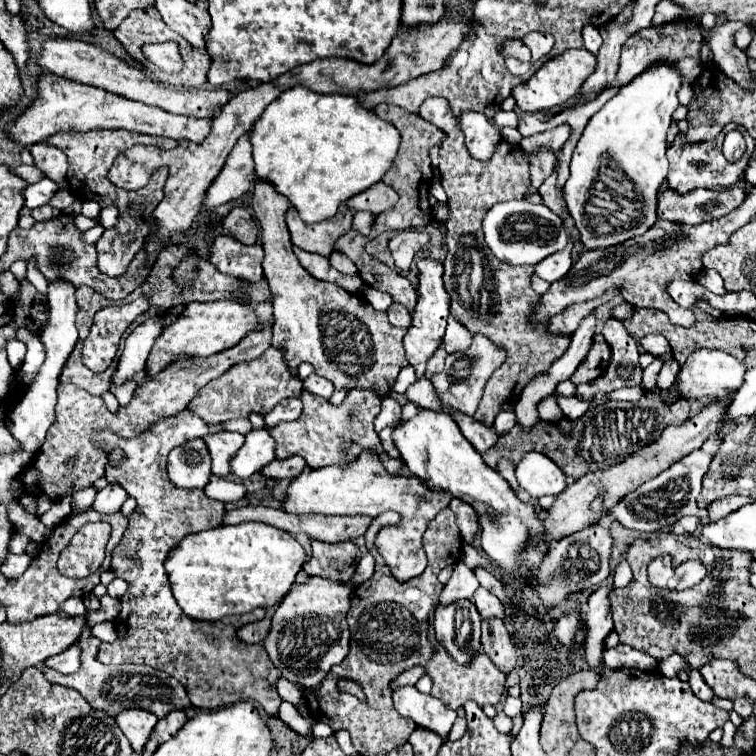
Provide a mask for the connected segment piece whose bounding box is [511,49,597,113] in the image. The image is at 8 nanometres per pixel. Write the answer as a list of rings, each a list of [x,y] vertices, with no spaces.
[[[567,49],[561,55],[549,59],[529,81],[513,87],[511,95],[515,97],[517,107],[525,113],[551,109],[551,107],[561,105],[561,103],[569,101],[571,97],[575,97],[577,91],[581,89],[581,85],[585,83],[585,79],[595,71],[595,65],[597,65],[597,59],[587,49]]]

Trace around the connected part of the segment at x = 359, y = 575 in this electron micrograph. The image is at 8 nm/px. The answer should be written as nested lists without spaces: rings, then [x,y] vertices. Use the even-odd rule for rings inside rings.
[[[371,555],[361,557],[361,561],[359,561],[359,565],[357,565],[357,569],[355,569],[355,575],[353,575],[347,583],[353,585],[353,587],[365,583],[365,581],[373,575],[373,567],[375,567],[375,565],[373,565],[373,557],[371,557]]]

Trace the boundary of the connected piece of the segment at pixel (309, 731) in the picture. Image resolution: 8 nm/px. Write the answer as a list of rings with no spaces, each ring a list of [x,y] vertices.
[[[283,701],[281,709],[279,709],[279,719],[297,735],[303,737],[313,737],[313,719],[311,717],[303,717],[291,703]]]

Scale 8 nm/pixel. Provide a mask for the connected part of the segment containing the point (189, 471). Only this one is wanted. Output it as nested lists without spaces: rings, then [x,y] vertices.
[[[191,439],[175,447],[167,459],[167,473],[177,487],[203,489],[211,477],[211,459],[203,439]]]

